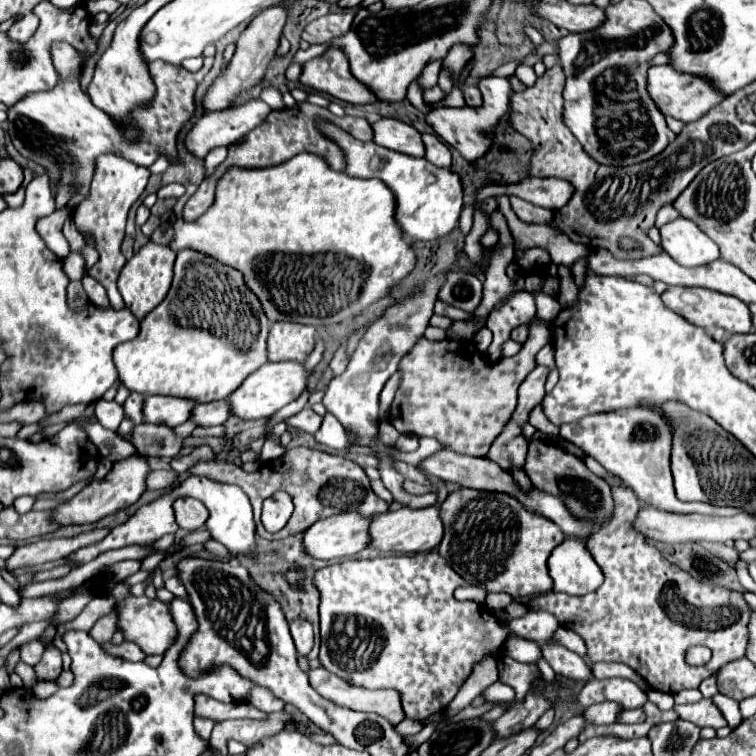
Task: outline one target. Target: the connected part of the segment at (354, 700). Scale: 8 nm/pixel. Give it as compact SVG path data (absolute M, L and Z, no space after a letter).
M324 668L308 670L310 686L326 700L336 706L350 708L356 712L376 712L382 714L388 722L398 724L404 720L400 706L400 694L396 690L366 690L352 684L346 684L338 676L332 676Z

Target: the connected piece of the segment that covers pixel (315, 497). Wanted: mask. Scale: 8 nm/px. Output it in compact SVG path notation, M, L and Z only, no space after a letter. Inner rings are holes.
M304 446L290 448L280 458L274 458L270 462L262 462L262 466L250 474L244 472L238 464L228 462L224 458L200 460L188 472L200 474L200 476L210 476L212 480L220 480L220 482L238 484L248 494L248 498L252 502L254 520L256 520L256 534L266 540L280 540L280 538L304 532L316 520L322 520L322 518L328 518L328 516L334 516L340 512L348 512L348 510L358 510L364 516L370 516L374 512L376 514L388 512L388 502L384 502L382 498L378 498L374 494L374 490L370 488L368 476L364 474L364 470L360 466L356 466L352 460L346 460L344 456L314 450L314 448L304 448ZM276 490L286 490L292 496L294 514L280 532L270 534L264 530L264 526L260 522L260 508L262 508L262 502L268 496L272 496Z

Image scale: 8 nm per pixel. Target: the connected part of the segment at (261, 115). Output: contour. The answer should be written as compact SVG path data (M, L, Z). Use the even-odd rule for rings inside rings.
M252 100L238 108L224 112L210 112L202 116L184 136L184 146L192 156L206 158L212 148L230 146L240 136L262 124L270 108L262 100Z

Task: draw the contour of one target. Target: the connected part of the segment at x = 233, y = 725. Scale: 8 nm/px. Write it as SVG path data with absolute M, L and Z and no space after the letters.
M280 712L280 714L272 714L268 722L258 722L258 720L226 720L226 722L218 722L212 730L210 736L210 744L214 748L218 748L222 754L226 754L226 742L230 738L242 742L244 746L252 746L268 736L274 736L276 732L280 732L284 728L284 720L290 718L288 714Z

